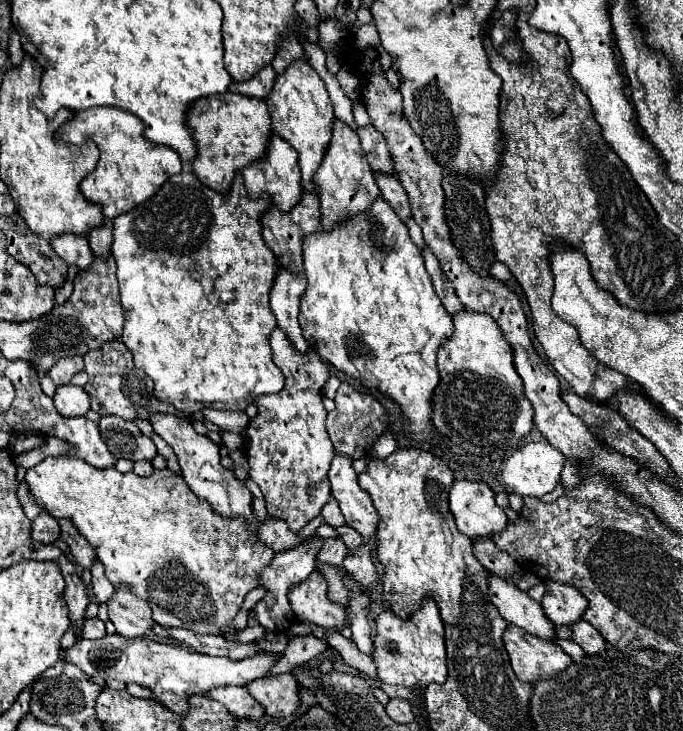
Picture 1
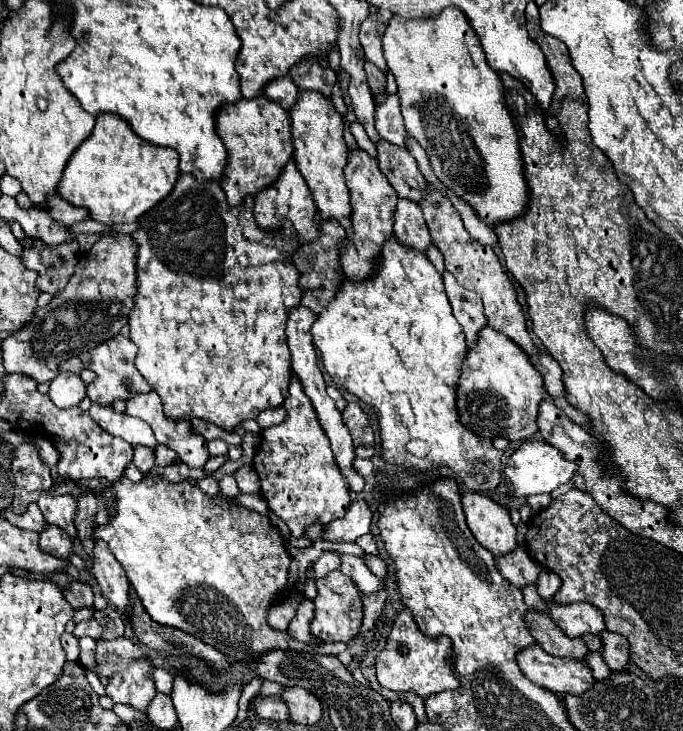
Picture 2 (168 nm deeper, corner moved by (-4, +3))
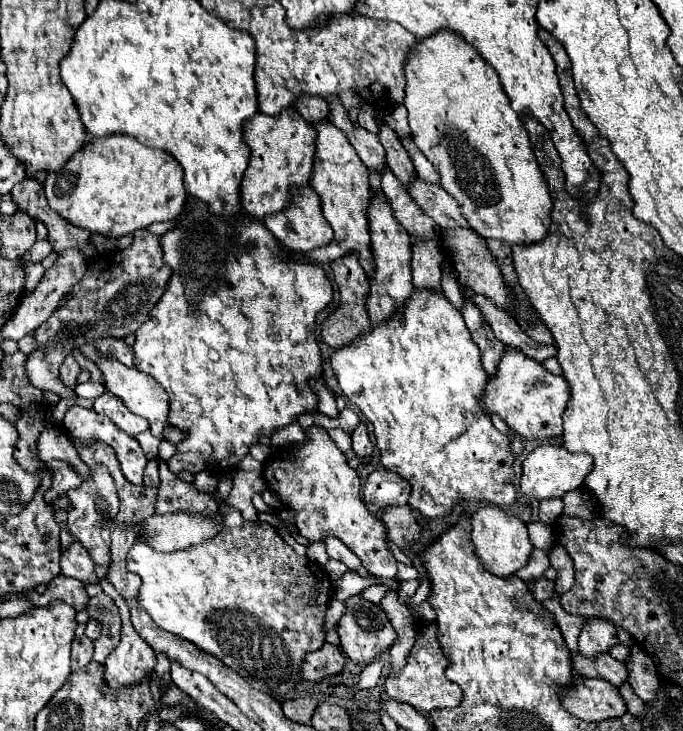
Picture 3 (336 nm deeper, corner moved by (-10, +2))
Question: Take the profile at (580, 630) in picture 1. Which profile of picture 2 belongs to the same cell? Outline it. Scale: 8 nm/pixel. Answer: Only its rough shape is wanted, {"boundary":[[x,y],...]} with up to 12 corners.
{"boundary":[[624,636],[604,638],[604,662],[614,672],[626,672],[630,644]]}

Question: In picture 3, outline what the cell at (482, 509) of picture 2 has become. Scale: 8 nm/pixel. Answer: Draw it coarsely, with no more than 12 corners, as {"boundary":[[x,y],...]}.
{"boundary":[[498,507],[470,517],[474,553],[508,577],[532,551],[526,525]]}

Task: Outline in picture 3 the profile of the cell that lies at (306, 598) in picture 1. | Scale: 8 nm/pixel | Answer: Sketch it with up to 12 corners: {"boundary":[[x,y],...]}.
{"boundary":[[360,595],[336,623],[342,651],[370,663],[396,641],[386,613]]}

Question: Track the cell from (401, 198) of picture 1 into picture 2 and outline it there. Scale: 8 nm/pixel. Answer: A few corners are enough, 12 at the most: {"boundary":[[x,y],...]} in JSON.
{"boundary":[[398,200],[394,236],[426,252],[432,238],[420,206]]}

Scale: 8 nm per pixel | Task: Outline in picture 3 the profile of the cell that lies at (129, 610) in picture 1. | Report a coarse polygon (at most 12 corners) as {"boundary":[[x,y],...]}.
{"boundary":[[106,467],[68,491],[68,531],[96,565],[110,567],[102,521],[120,501]]}

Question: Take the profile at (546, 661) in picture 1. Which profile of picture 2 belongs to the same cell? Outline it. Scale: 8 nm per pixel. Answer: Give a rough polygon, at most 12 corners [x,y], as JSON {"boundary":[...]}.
{"boundary":[[540,646],[518,654],[528,680],[562,696],[596,682],[586,662],[554,658]]}

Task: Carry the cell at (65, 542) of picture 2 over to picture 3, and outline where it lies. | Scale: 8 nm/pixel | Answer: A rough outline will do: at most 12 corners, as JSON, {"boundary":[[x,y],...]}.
{"boundary":[[78,541],[60,553],[64,575],[98,583],[94,561]]}

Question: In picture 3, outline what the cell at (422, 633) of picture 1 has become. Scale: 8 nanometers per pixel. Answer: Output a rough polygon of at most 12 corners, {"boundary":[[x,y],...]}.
{"boundary":[[436,623],[422,625],[406,665],[384,679],[390,699],[428,713],[456,707],[460,685]]}

